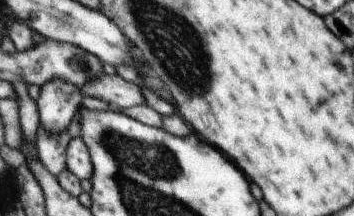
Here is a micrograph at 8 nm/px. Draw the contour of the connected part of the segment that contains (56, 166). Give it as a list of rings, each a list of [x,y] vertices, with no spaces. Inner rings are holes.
[[[40,126],[36,132],[36,147],[40,159],[55,176],[66,168],[66,148],[71,139],[68,131],[51,134]]]

